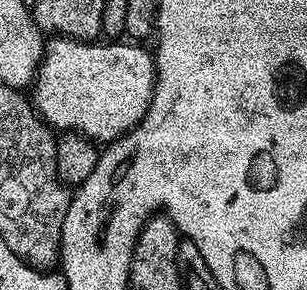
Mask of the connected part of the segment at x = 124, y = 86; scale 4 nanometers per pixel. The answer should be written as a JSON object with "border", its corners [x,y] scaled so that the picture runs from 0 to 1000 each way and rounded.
{"border":[[[169,124],[150,145],[140,172],[140,203],[127,217],[127,248],[114,255],[107,303],[94,321],[98,345],[107,352],[124,393],[166,434],[169,448],[228,452],[235,462],[261,462],[300,493],[358,493],[401,469],[404,459],[450,431],[453,414],[479,393],[479,372],[492,352],[492,331],[505,321],[505,200],[489,179],[466,172],[469,159],[453,148],[414,148],[427,155],[322,155],[293,141],[241,141],[231,128]]]}

